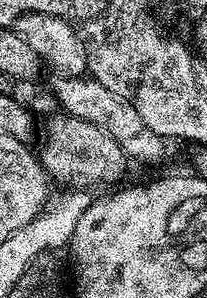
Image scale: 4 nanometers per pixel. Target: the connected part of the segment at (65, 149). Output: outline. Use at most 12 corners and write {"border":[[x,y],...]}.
{"border":[[56,113],[39,163],[52,183],[124,181],[127,154],[97,124]]}

